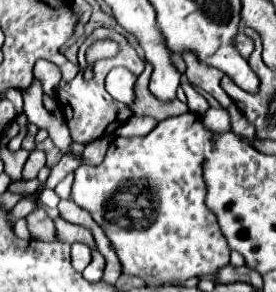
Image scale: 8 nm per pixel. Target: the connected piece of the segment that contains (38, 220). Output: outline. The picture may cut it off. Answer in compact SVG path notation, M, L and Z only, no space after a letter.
M36 206L28 216L26 216L28 230L34 240L44 240L44 242L54 242L54 222L48 218L42 206Z

